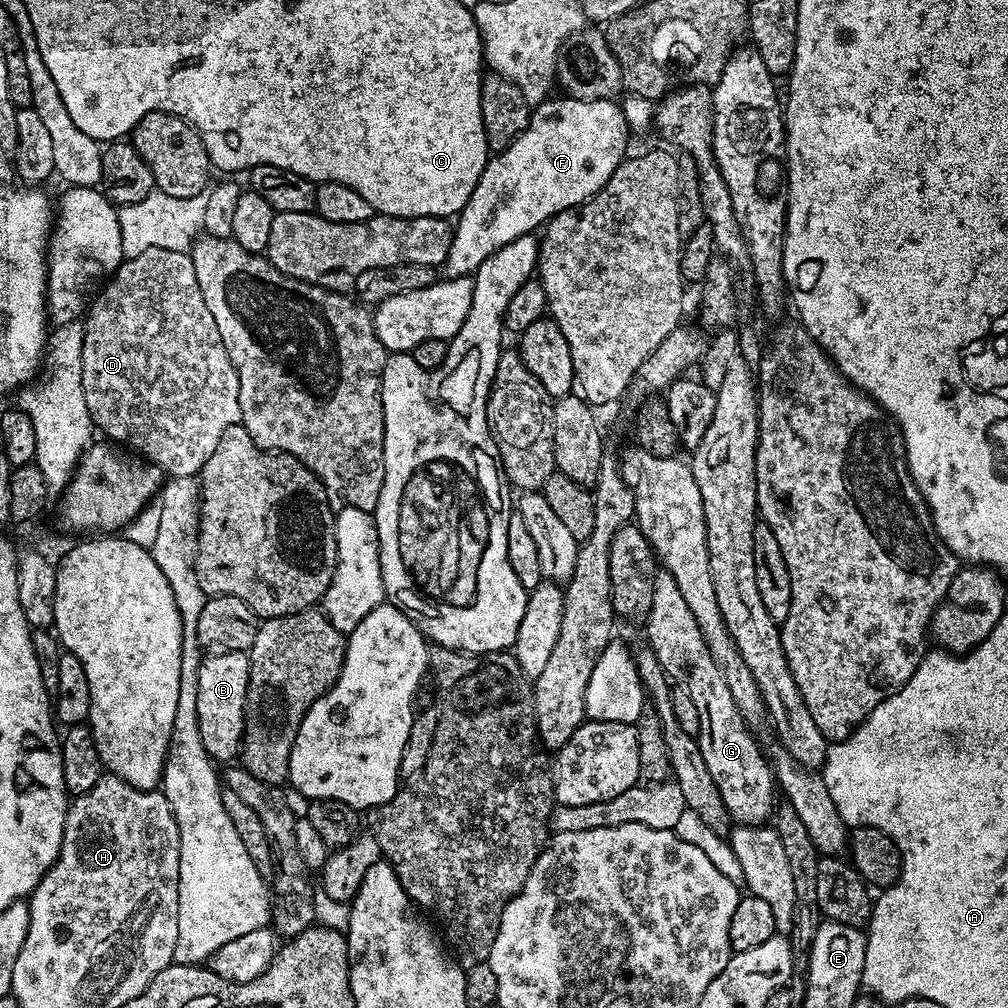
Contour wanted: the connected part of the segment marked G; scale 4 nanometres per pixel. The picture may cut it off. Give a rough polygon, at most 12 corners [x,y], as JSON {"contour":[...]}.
{"contour":[[657,571],[647,647],[700,719],[735,823],[767,823],[775,776],[676,580]]}

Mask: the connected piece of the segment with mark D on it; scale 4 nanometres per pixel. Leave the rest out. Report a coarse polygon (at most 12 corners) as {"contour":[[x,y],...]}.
{"contour":[[141,247],[86,313],[93,425],[195,477],[240,423],[187,251]]}

